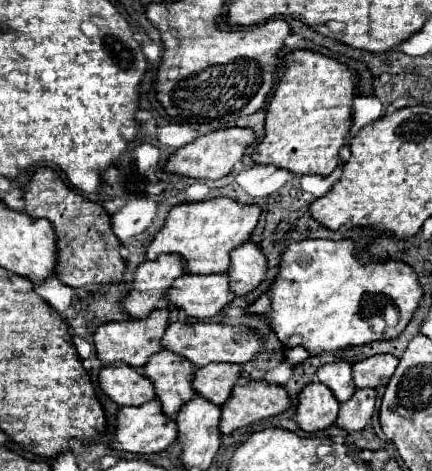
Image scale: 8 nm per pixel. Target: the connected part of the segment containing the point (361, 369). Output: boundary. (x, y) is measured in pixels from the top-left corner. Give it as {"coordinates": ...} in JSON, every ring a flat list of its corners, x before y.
{"coordinates":[[375,354,353,364,353,378,357,388,379,388,385,386,395,372,399,358,391,354]]}

